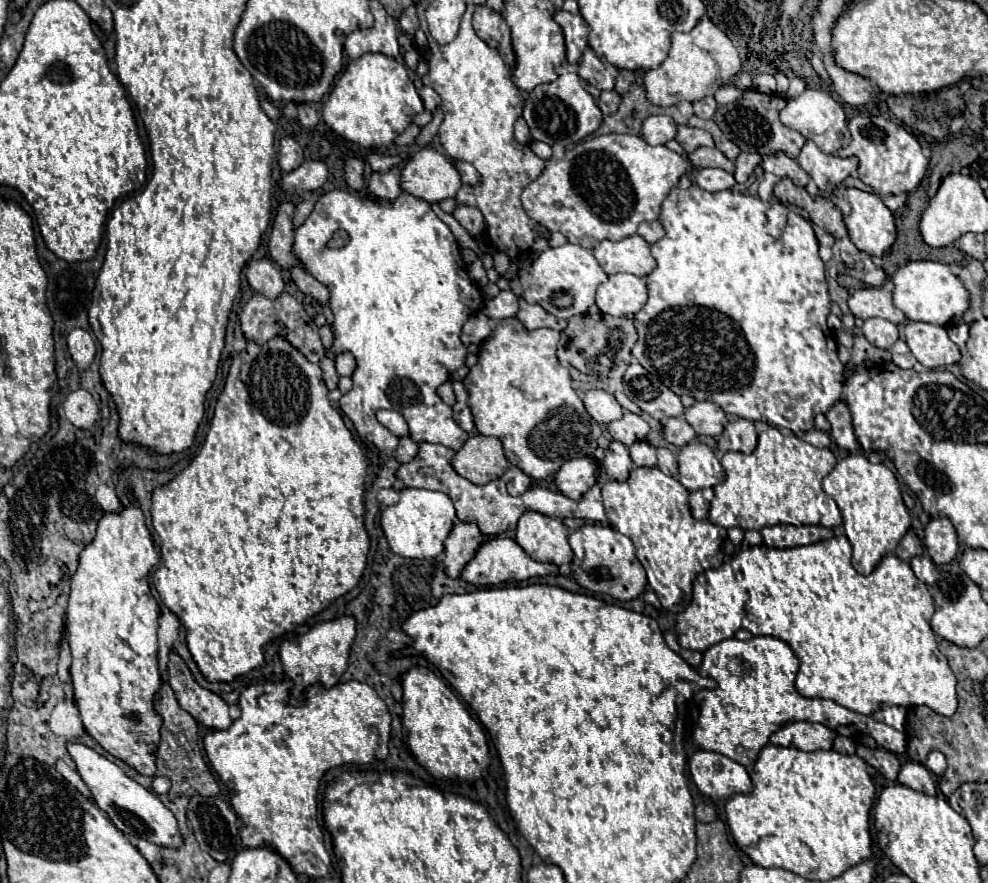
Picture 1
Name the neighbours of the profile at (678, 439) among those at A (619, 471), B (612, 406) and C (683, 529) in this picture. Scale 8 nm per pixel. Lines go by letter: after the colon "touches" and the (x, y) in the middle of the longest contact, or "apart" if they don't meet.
A: apart
B: apart
C: apart

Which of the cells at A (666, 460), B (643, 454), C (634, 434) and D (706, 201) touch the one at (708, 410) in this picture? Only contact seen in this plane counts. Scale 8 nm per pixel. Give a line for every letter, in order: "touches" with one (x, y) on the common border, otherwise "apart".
A: apart
B: apart
C: apart
D: touches (717, 405)

